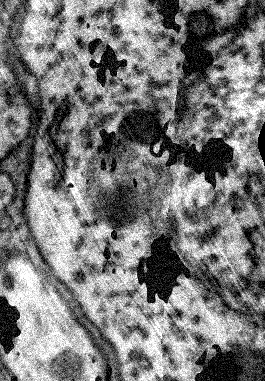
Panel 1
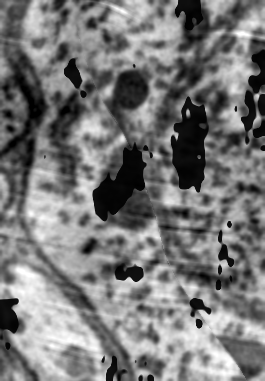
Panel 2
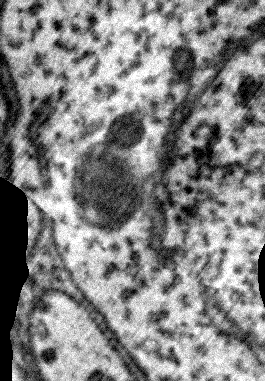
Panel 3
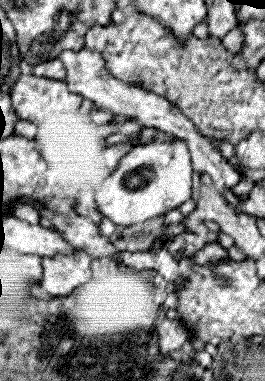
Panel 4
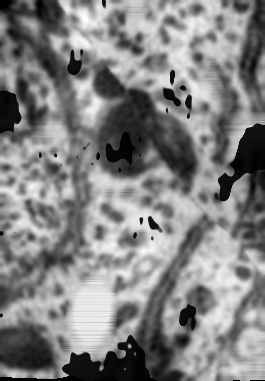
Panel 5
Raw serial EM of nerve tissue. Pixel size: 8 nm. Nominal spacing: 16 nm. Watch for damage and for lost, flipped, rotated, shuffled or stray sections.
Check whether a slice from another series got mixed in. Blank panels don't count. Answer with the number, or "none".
4

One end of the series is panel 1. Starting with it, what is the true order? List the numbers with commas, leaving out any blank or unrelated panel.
1, 2, 3, 5

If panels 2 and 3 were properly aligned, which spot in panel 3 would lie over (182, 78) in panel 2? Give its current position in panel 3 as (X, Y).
(176, 114)

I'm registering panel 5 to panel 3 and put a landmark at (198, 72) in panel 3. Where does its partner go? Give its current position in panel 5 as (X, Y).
(33, 18)

